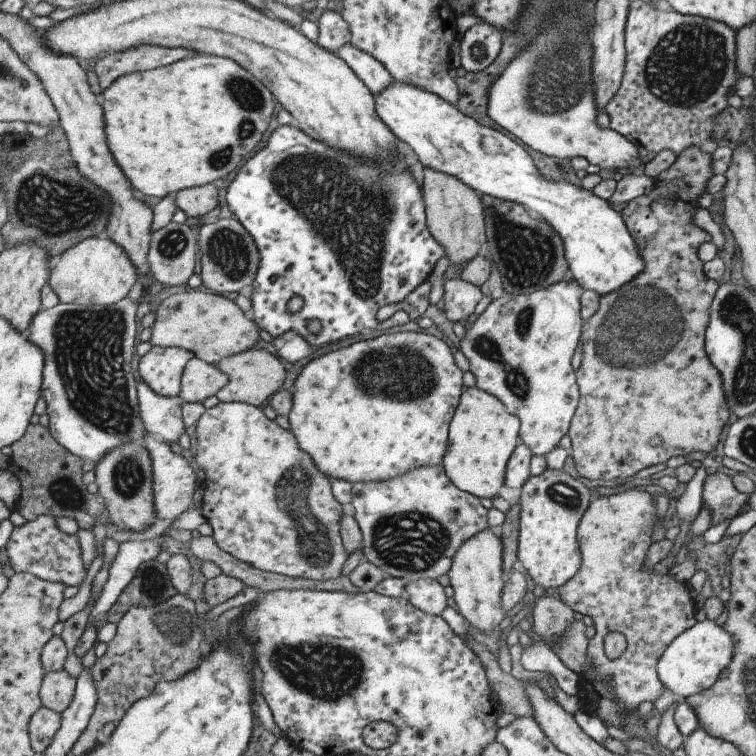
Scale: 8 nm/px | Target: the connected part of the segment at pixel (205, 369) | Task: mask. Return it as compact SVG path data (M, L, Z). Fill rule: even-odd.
M197 357L187 361L181 375L178 397L184 402L203 402L227 384L227 376L219 372L215 363L209 364Z

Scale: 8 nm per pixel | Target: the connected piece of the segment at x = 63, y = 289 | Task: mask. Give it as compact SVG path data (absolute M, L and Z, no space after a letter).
M94 236L65 249L52 267L48 284L59 303L105 306L127 296L137 280L137 272L125 252L107 237Z

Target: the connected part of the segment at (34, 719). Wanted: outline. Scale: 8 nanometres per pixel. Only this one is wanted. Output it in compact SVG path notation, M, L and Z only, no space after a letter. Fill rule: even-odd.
M39 707L31 716L29 716L29 722L27 722L27 734L30 742L30 749L32 752L41 754L51 738L55 736L57 728L59 728L60 714L47 710L47 708Z

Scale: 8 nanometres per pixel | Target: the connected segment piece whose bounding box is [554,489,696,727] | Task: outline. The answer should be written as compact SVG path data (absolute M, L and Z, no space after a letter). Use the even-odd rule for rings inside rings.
M628 489L617 494L597 497L589 502L583 516L579 519L576 528L577 544L580 550L580 567L568 580L555 590L555 595L565 606L569 606L573 612L580 612L592 618L594 635L588 640L587 660L589 670L578 676L579 685L582 683L582 695L580 696L581 709L595 715L603 724L619 725L619 706L617 702L623 702L625 710L637 712L637 706L641 702L655 702L666 688L657 678L656 664L659 656L664 654L665 648L670 642L684 630L691 628L695 621L696 607L689 596L687 588L675 578L666 574L655 574L650 568L643 568L645 552L651 546L651 534L657 524L657 506L655 497L641 490ZM617 632L625 638L626 648L622 654L613 660L605 656L602 650L603 638L606 634ZM605 676L611 680L607 682Z

